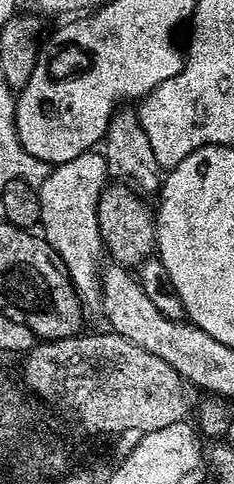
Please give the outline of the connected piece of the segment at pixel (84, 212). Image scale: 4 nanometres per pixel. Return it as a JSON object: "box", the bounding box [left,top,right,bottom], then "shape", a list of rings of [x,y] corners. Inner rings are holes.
{"box":[37,149,110,303],"shape":[[[91,149],[83,156],[75,156],[75,160],[67,160],[63,164],[52,167],[49,175],[40,182],[37,190],[39,208],[41,209],[39,230],[45,241],[51,244],[51,248],[61,258],[65,270],[69,273],[69,279],[77,293],[81,295],[86,303],[96,303],[101,297],[101,272],[103,261],[103,243],[99,232],[99,196],[107,185],[110,177],[109,169],[105,163],[104,153]]]}

